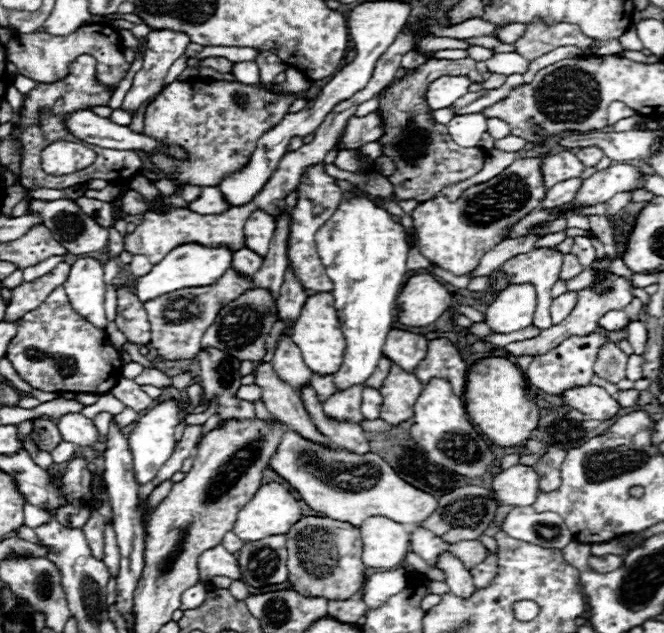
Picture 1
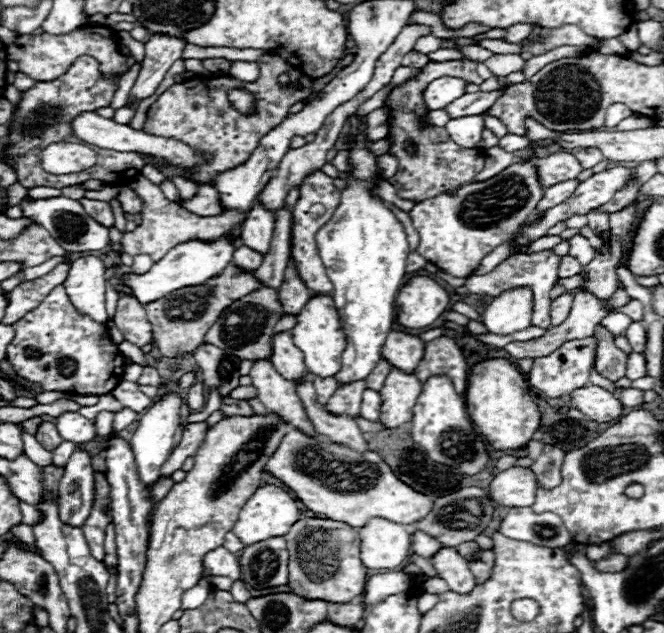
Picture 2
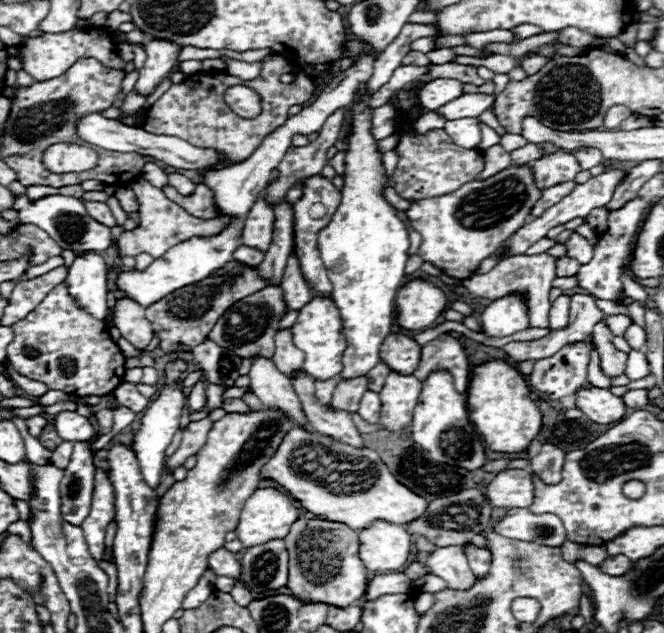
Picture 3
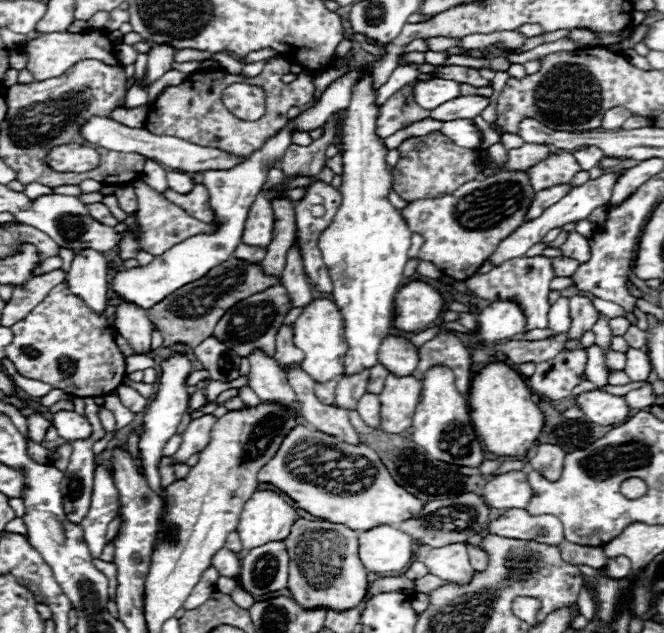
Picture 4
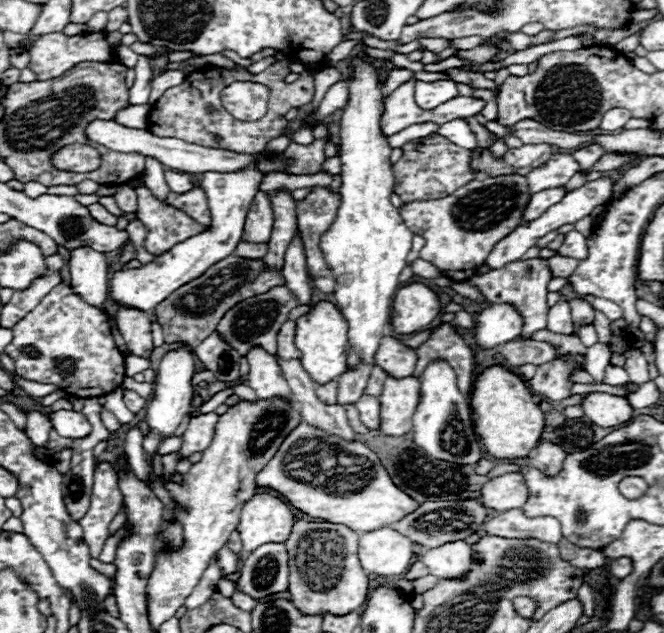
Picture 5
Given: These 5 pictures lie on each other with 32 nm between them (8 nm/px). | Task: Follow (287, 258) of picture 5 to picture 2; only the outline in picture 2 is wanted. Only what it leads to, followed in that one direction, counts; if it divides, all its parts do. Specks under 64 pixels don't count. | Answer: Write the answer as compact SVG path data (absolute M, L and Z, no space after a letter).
M290 258L286 272L284 272L284 282L280 286L280 302L284 306L284 314L298 314L310 298L312 294L306 288L306 284L300 280L296 264Z

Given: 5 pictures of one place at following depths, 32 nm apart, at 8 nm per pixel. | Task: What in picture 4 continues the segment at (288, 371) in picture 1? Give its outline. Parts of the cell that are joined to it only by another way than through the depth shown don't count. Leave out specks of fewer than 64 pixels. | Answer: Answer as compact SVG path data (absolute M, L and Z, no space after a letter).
M284 324L276 334L276 354L274 354L274 358L280 366L290 364L290 362L300 364L302 358L304 358L304 354L294 346L292 338L294 338L294 324Z

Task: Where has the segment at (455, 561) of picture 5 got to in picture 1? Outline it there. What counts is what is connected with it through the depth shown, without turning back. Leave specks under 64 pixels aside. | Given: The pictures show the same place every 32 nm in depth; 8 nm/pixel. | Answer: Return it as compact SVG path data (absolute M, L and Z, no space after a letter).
M444 552L444 556L438 556L436 568L444 572L446 584L450 586L450 592L454 592L456 596L468 598L474 592L474 578L470 570L466 570L464 562L452 556L452 552Z

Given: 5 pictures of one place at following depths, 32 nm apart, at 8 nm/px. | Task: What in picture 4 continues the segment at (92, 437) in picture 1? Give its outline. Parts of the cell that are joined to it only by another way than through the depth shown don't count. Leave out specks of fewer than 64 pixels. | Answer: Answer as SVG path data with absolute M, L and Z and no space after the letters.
M60 410L60 412L52 414L52 426L58 430L58 436L62 436L70 442L88 438L92 434L92 426L86 420L86 416L78 414L78 412L70 412L70 410Z

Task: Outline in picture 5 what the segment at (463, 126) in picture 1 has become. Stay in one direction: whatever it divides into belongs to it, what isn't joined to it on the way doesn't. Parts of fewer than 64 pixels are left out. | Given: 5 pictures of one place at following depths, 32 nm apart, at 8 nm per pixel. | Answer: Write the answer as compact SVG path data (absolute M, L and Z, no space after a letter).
M450 120L450 124L442 124L436 130L438 136L448 138L452 144L460 146L460 148L476 148L476 136L472 134L472 130L468 128L468 124L464 120Z

